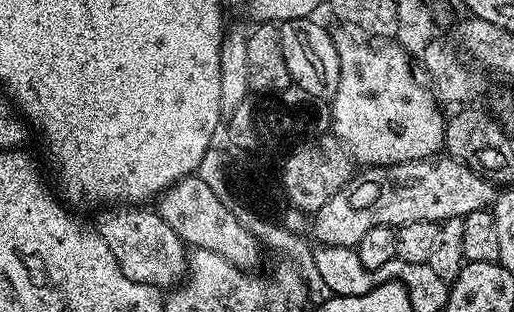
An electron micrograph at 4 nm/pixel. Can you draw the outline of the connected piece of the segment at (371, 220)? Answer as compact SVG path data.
M449 157L417 159L407 163L394 163L390 167L370 167L363 171L366 172L363 175L355 174L344 185L344 189L340 189L340 193L328 197L321 209L313 212L314 235L321 246L357 248L360 237L364 237L368 229L376 229L376 225L397 229L412 221L432 221L439 224L452 217L465 219L468 213L487 210L496 198L495 184L480 177L460 160Z

